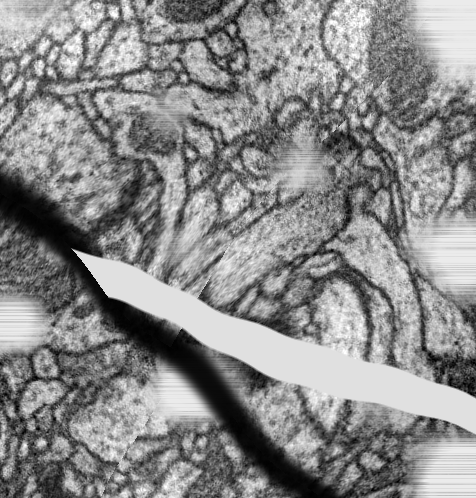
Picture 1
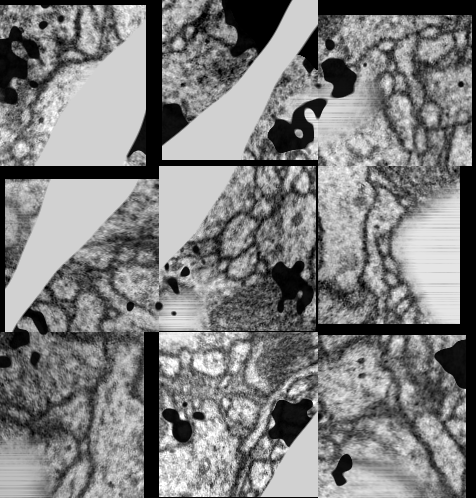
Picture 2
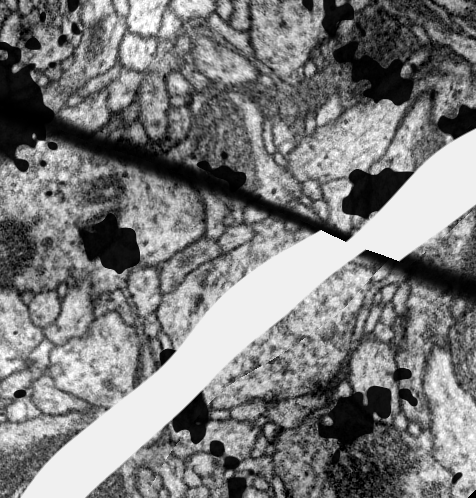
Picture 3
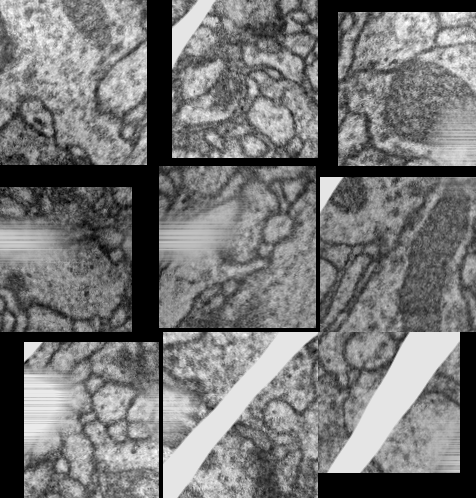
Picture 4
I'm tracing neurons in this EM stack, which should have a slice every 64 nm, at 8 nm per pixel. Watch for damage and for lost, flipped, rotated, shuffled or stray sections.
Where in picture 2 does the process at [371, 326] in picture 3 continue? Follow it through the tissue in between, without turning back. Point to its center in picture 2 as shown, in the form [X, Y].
[395, 295]

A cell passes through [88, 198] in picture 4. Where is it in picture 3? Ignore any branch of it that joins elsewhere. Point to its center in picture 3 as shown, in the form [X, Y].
[218, 63]

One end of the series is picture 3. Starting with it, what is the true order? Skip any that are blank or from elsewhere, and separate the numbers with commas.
3, 2, 4, 1

